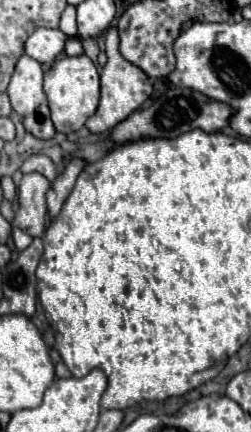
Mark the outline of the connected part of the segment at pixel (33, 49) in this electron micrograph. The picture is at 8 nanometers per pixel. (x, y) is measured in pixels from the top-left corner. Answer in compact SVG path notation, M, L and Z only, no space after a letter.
M36 29L26 41L26 55L38 63L54 63L64 51L66 35L60 29Z

